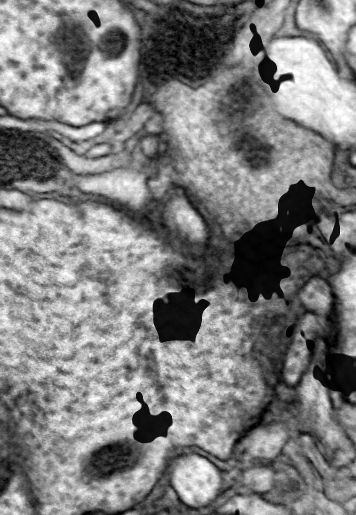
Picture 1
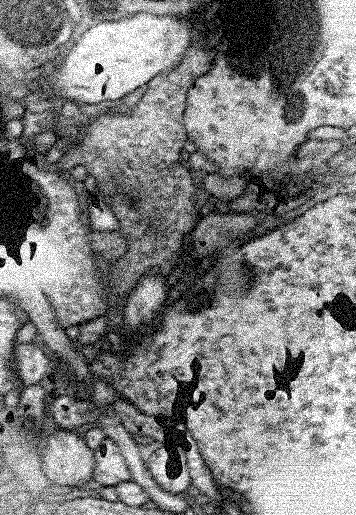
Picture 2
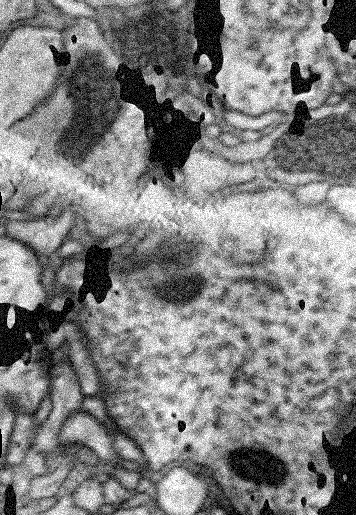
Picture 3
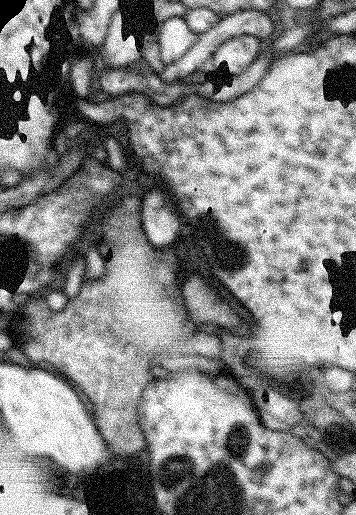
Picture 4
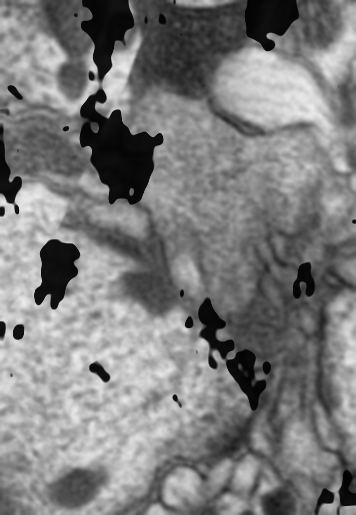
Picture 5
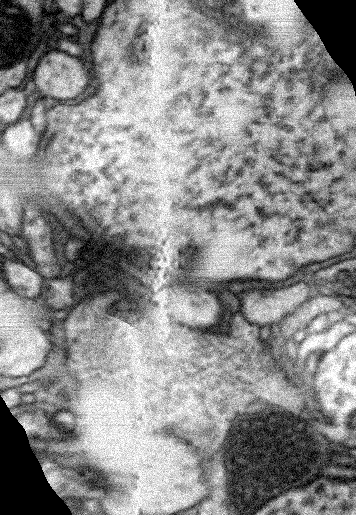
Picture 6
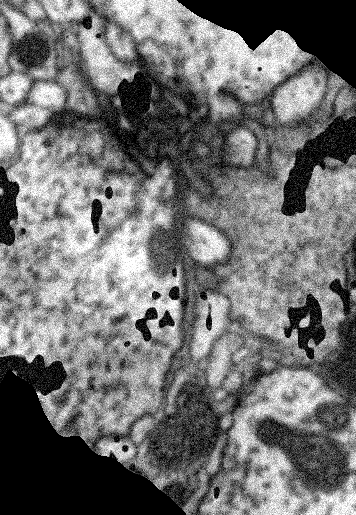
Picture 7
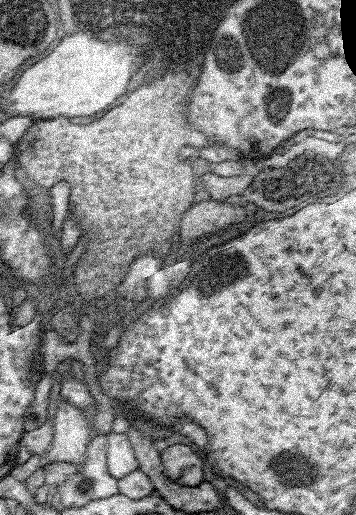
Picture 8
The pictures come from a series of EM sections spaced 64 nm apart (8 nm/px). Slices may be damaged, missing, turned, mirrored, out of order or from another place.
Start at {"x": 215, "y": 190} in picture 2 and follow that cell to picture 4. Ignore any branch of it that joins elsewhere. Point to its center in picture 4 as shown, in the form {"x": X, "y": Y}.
{"x": 201, "y": 343}

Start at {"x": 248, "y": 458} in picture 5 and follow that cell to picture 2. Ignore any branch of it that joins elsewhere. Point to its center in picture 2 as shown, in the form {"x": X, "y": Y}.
{"x": 111, "y": 470}

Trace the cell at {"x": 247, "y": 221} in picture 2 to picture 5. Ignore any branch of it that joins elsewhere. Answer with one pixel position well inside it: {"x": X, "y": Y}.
{"x": 127, "y": 220}

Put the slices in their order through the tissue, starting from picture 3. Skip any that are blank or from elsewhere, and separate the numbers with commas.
3, 1, 6, 7, 5, 8, 4, 2

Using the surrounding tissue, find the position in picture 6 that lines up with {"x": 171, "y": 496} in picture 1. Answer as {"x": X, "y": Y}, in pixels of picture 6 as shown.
{"x": 70, "y": 49}

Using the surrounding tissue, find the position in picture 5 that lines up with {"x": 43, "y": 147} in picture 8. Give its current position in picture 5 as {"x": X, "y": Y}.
{"x": 289, "y": 155}

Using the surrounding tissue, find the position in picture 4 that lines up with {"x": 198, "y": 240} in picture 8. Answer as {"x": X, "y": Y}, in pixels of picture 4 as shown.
{"x": 203, "y": 291}

